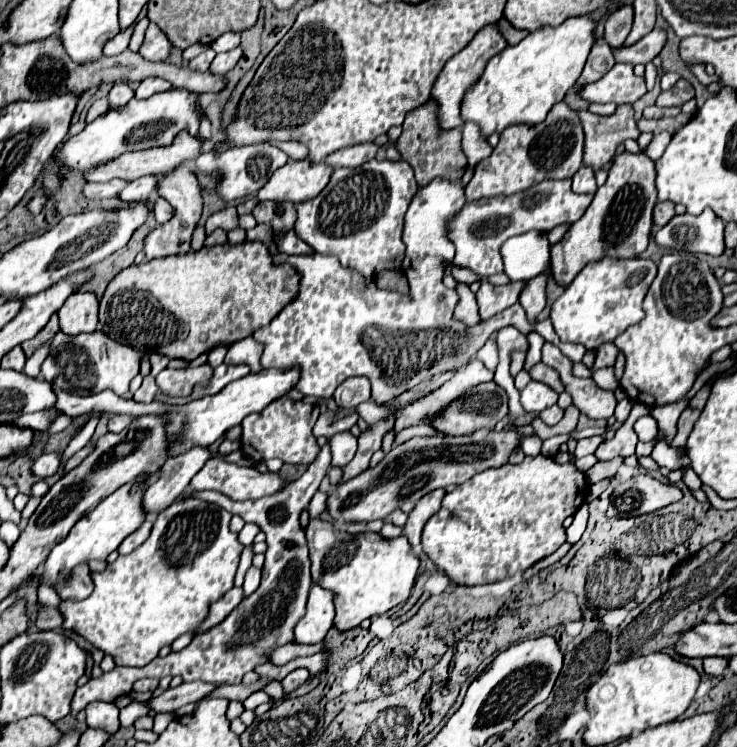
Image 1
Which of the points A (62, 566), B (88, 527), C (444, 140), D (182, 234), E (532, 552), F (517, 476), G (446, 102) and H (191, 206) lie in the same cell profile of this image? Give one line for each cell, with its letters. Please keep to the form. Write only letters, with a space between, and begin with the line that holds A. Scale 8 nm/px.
A B
C
D H
E F
G

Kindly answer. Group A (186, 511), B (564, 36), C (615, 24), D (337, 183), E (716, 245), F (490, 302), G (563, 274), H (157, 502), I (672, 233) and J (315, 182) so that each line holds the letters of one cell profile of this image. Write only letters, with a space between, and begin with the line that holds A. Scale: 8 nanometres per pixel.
A
B
C
D
E I
F
G
H
J

